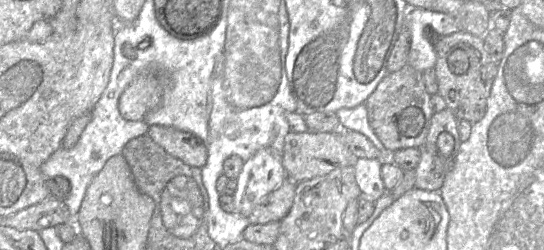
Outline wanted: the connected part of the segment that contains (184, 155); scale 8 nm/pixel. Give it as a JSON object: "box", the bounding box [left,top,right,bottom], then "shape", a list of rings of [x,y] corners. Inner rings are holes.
{"box":[147,125,206,168],"shape":[[[151,125],[147,135],[167,153],[189,166],[202,168],[206,164],[206,145],[193,133],[174,127]]]}

